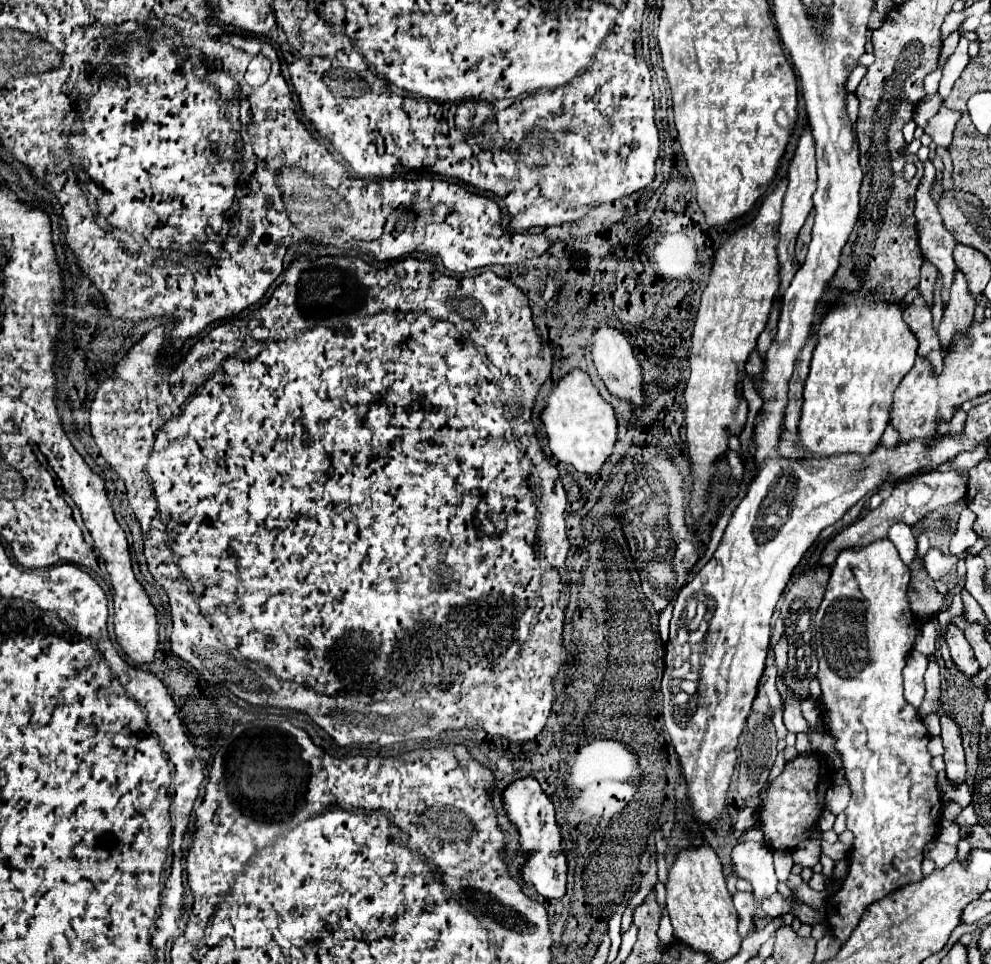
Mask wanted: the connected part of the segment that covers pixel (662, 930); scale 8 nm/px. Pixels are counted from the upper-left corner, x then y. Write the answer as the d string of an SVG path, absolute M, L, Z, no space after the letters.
M663 912L663 920L661 920L661 926L659 926L659 944L661 946L665 946L665 944L669 944L669 942L673 942L675 938L673 938L673 926L671 926L671 922L669 922L669 918L667 918L667 912Z

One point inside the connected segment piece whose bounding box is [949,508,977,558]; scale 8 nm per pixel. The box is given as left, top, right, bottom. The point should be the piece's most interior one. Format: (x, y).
(964, 536)

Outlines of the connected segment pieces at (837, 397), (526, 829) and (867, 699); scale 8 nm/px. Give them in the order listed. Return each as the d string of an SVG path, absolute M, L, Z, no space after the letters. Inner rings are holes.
M839 292L837 300L827 306L823 320L817 326L817 346L813 350L811 370L805 380L805 402L797 440L811 452L811 456L833 456L845 452L869 454L879 444L889 424L893 392L909 368L913 368L915 356L917 338L913 338L913 332L909 332L909 326L903 320L901 300L871 300L867 296L853 298L851 292Z
M527 776L505 786L501 794L501 802L503 802L503 810L509 822L519 832L519 848L525 858L525 864L521 866L521 878L533 884L541 896L561 898L567 886L567 860L561 848L559 826L555 824L555 808L549 798L545 800L545 796L547 794L541 790L539 782Z
M889 538L875 540L867 546L843 550L831 570L825 598L815 614L815 644L817 644L817 680L821 686L823 724L835 740L835 750L841 756L845 780L851 790L847 814L847 830L855 834L849 856L849 874L835 894L835 906L829 924L835 936L845 942L857 928L865 908L889 892L923 878L921 862L923 848L935 838L941 796L937 792L937 772L931 768L927 752L929 732L923 726L917 710L903 698L903 666L913 648L919 624L907 600L909 568L899 558L895 544Z

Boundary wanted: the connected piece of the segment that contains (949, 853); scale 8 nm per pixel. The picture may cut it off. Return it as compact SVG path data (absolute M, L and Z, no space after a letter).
M935 842L931 848L927 848L927 858L931 858L935 862L937 870L943 870L951 860L957 857L958 848L953 848L949 844L943 842Z

